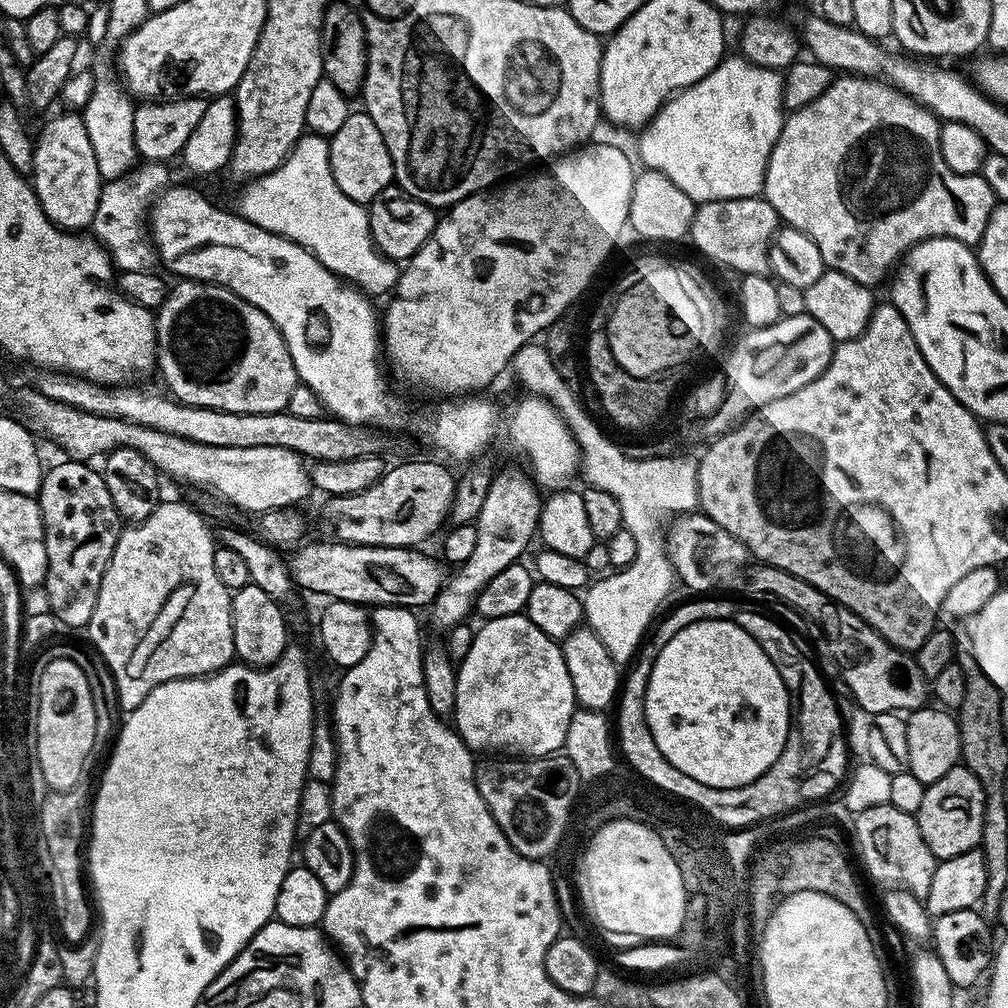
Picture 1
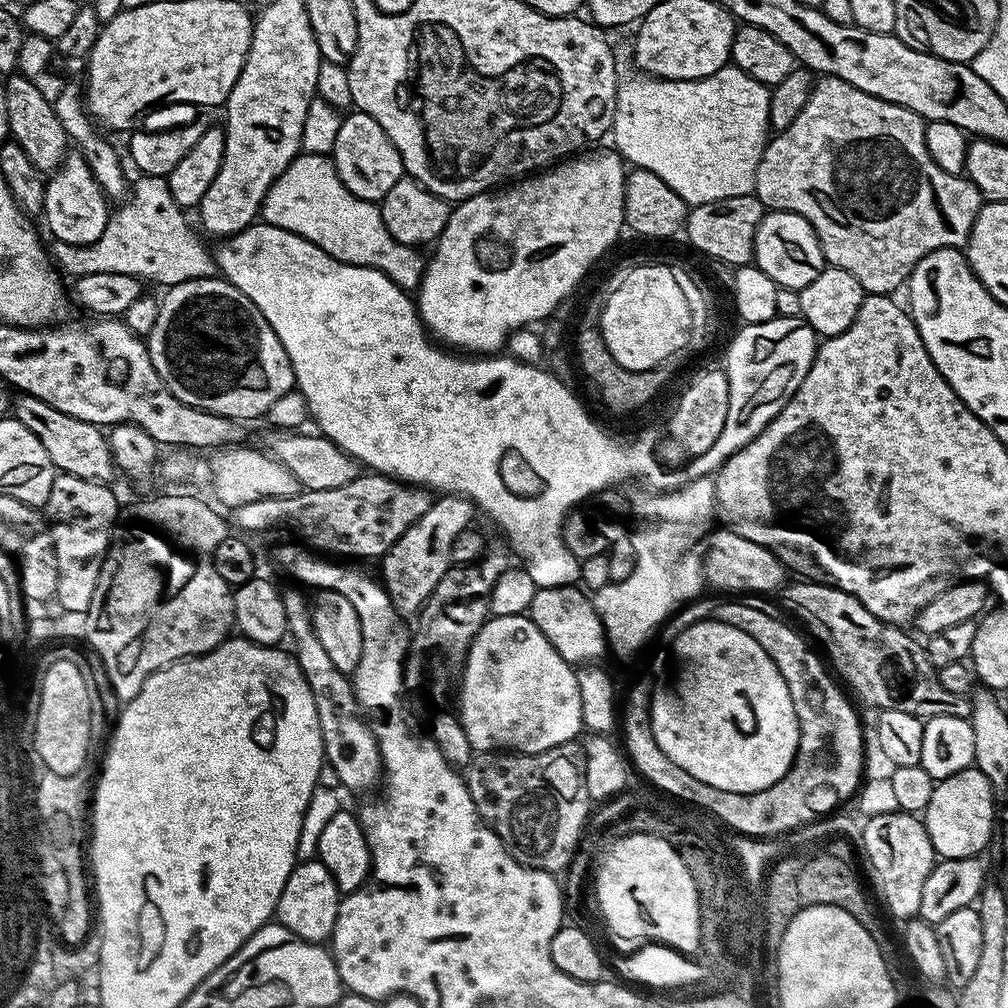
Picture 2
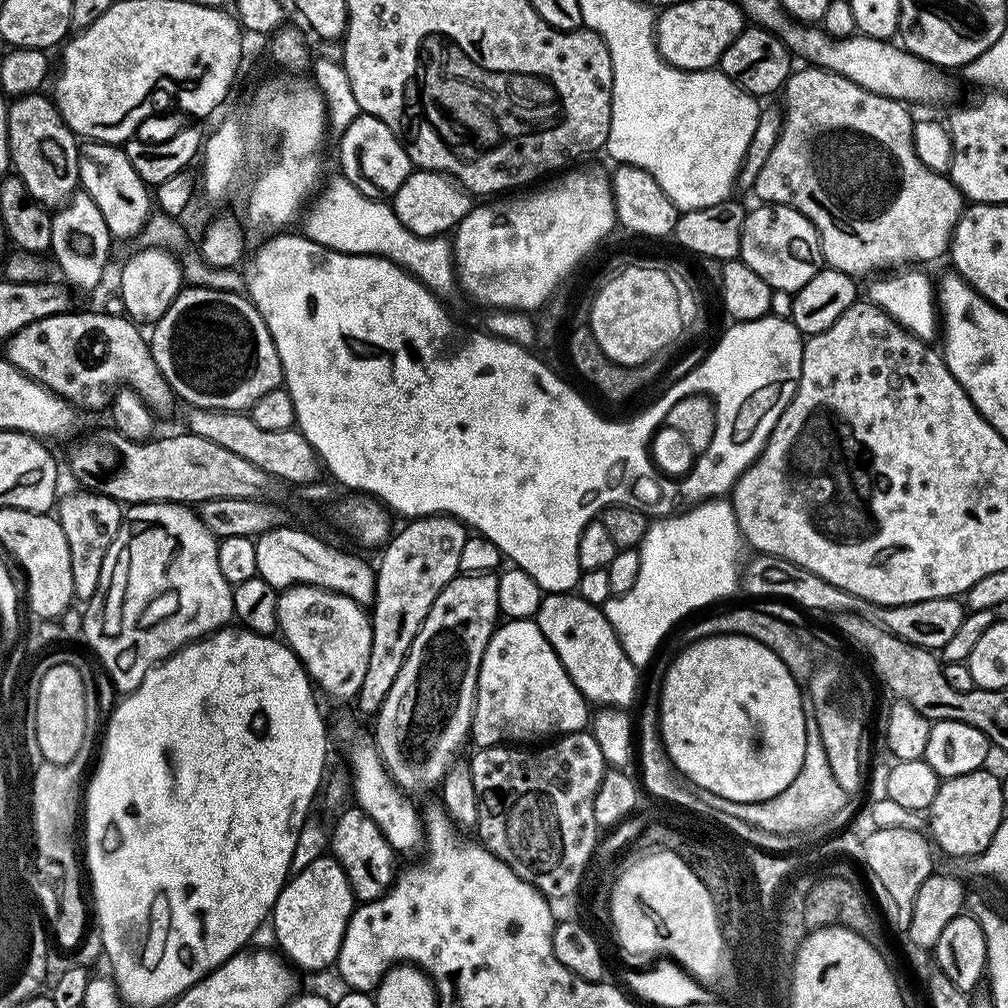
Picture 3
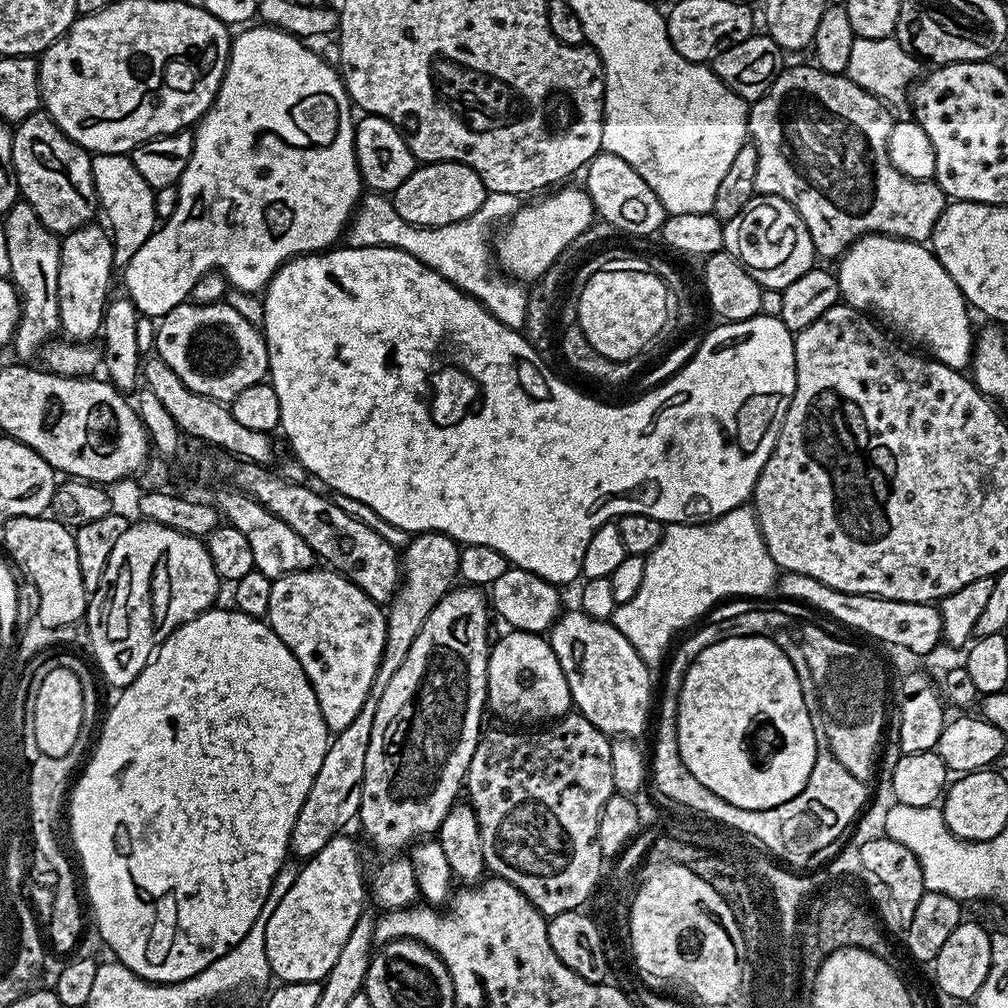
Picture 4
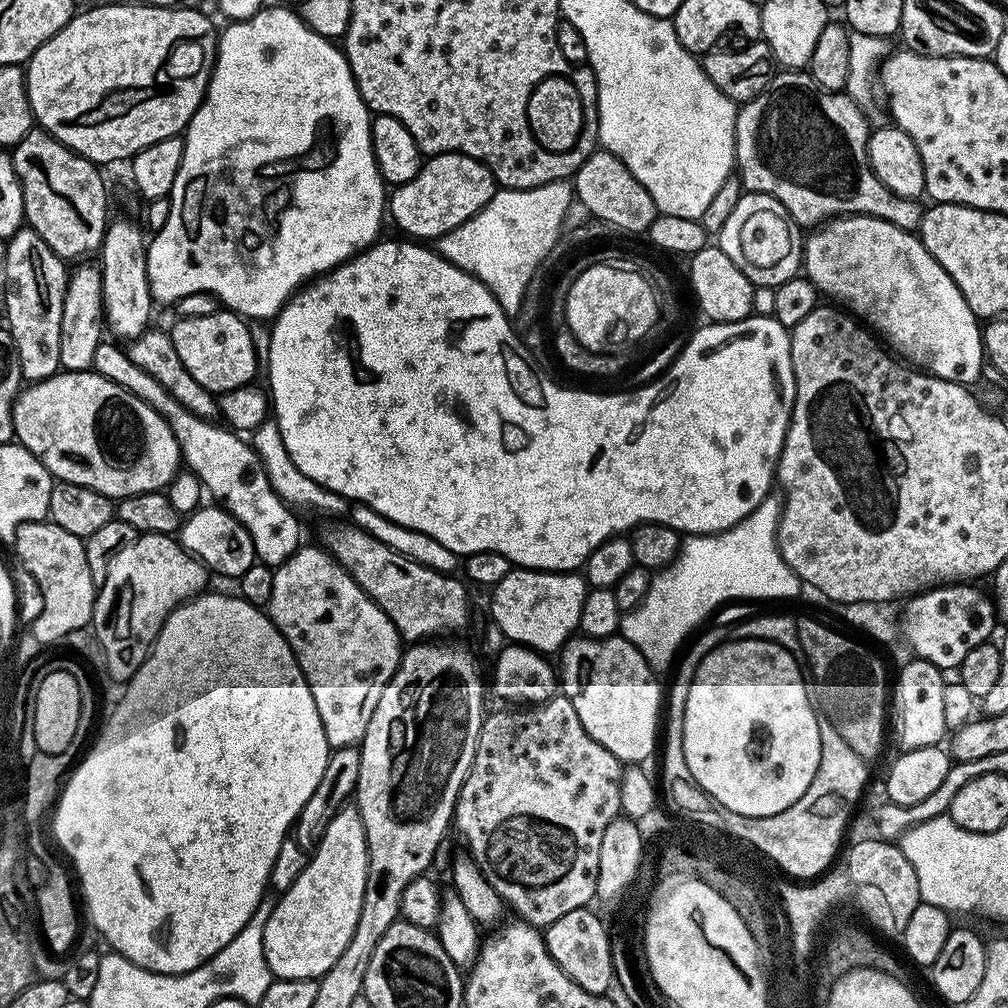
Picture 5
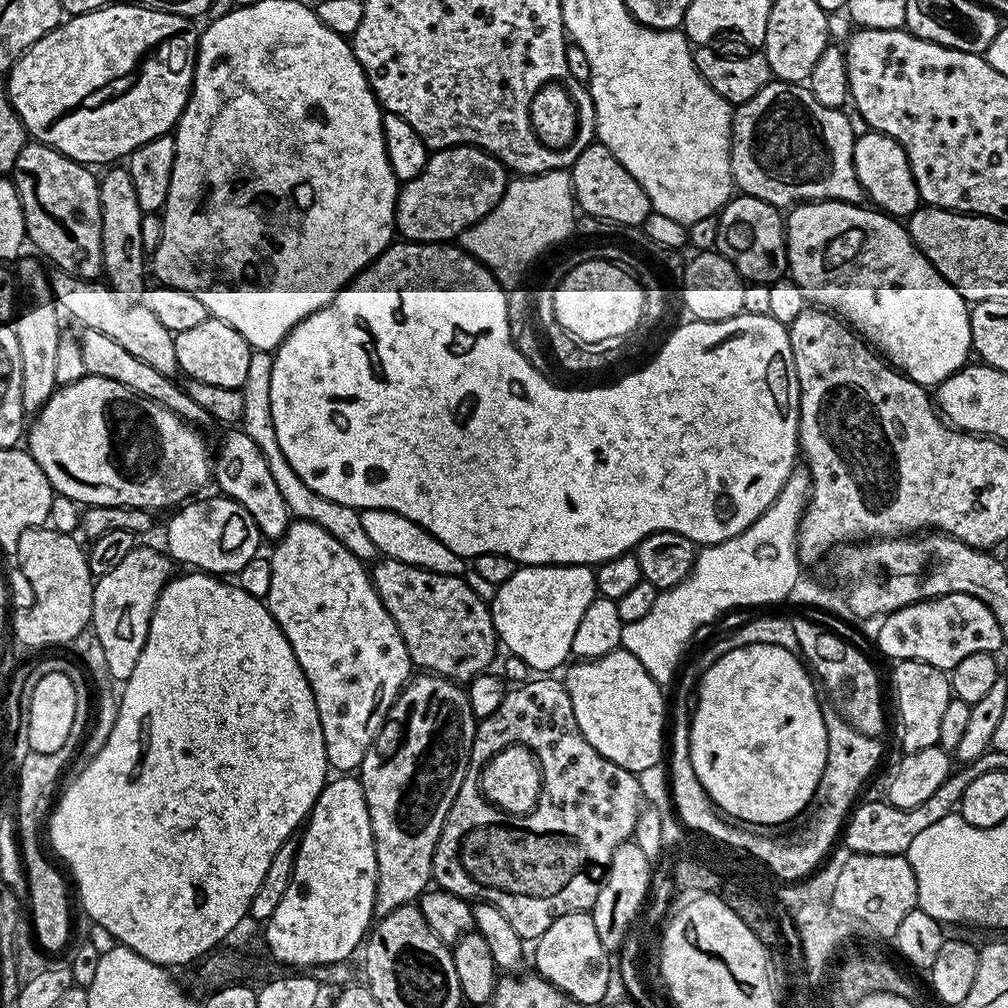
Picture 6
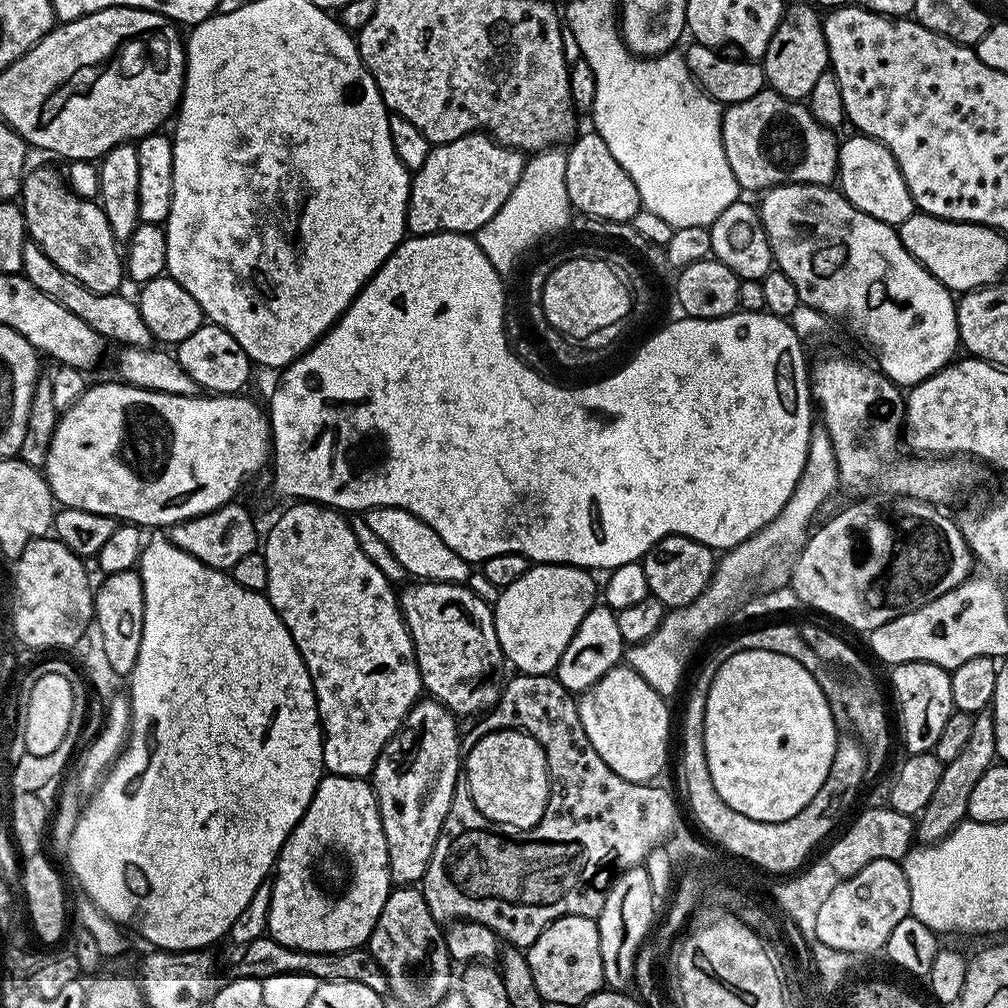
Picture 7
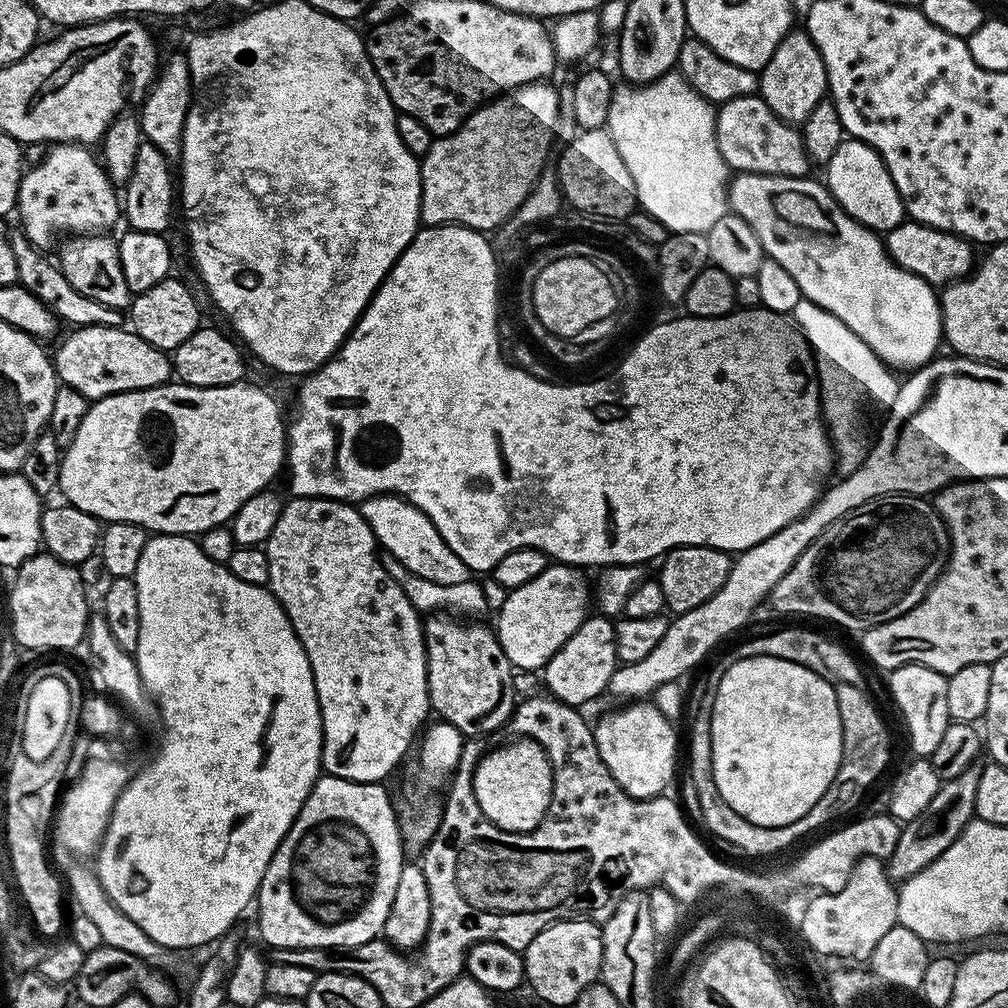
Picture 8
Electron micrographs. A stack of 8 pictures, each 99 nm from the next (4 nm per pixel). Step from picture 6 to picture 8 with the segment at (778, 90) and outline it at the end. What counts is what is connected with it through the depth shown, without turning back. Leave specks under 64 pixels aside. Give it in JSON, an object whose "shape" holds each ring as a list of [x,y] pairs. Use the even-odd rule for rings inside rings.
{"shape":[[[758,94],[734,98],[716,108],[716,145],[724,163],[736,172],[761,172],[771,176],[808,176],[810,161],[804,149],[803,135],[785,120],[779,120]]]}

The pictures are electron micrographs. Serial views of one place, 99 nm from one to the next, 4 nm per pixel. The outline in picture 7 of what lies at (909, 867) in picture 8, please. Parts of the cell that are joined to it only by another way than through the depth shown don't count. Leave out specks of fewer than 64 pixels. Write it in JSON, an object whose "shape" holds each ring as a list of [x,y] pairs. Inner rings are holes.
{"shape":[[[991,711],[975,713],[970,726],[970,738],[966,738],[966,746],[962,746],[962,751],[959,752],[958,758],[954,758],[954,762],[944,765],[942,778],[938,778],[938,787],[934,789],[930,802],[926,802],[924,809],[918,813],[914,836],[921,845],[935,844],[937,840],[949,836],[964,821],[970,806],[970,793],[974,790],[978,778],[982,778],[982,774],[986,774],[988,767],[997,763],[997,760],[994,718]]]}

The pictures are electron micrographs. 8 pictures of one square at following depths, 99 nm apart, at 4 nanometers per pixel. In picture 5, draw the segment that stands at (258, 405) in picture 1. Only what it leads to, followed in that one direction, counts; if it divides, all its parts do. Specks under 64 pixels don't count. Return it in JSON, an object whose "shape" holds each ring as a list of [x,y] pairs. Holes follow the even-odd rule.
{"shape":[[[217,310],[205,316],[185,316],[177,321],[170,328],[174,350],[178,350],[182,366],[190,370],[198,386],[206,386],[208,392],[219,394],[241,388],[243,384],[251,384],[257,379],[258,365],[250,340],[250,328],[236,313]]]}

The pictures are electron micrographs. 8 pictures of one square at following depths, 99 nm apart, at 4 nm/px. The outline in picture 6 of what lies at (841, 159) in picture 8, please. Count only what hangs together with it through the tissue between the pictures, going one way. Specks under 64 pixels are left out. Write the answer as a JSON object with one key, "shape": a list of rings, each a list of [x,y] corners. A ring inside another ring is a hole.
{"shape":[[[861,131],[854,142],[854,170],[865,197],[879,211],[887,212],[889,216],[907,218],[921,207],[922,201],[910,170],[910,162],[906,158],[906,150],[902,150],[894,138],[881,132]]]}

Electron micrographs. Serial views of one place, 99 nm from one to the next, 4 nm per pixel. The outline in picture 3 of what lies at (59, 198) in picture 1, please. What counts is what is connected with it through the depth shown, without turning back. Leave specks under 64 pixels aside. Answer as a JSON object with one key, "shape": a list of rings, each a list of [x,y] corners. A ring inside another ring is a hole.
{"shape":[[[83,190],[77,191],[60,208],[52,212],[52,247],[50,256],[56,259],[65,281],[73,289],[88,292],[100,284],[104,271],[108,268],[108,251],[114,244],[114,237],[102,218],[98,205]]]}

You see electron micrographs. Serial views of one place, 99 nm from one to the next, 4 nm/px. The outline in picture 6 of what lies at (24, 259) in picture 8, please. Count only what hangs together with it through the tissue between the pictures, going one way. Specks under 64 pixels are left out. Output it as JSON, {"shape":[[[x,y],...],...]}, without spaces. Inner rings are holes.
{"shape":[[[53,271],[50,283],[52,299],[67,315],[69,312],[80,323],[81,329],[89,328],[98,330],[98,334],[107,334],[112,341],[118,342],[126,351],[134,354],[134,358],[139,358],[141,362],[146,362],[146,366],[158,370],[158,374],[170,377],[177,375],[178,354],[174,354],[175,335],[166,330],[166,326],[162,326],[162,321],[144,303],[125,299],[107,283],[83,280],[69,272]]]}

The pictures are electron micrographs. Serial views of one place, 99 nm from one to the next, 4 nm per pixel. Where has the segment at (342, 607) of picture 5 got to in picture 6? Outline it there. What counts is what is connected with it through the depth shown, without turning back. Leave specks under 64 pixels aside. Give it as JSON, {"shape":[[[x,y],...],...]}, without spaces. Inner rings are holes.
{"shape":[[[293,519],[283,536],[275,541],[273,548],[276,549],[270,552],[272,573],[270,574],[270,594],[266,598],[268,609],[272,617],[278,622],[282,634],[286,634],[286,642],[290,642],[290,650],[294,650],[294,658],[298,658],[298,666],[302,666],[302,674],[306,674],[306,682],[310,682],[310,690],[314,694],[314,702],[318,706],[318,718],[322,722],[322,734],[324,735],[326,758],[329,765],[337,773],[351,773],[353,770],[359,769],[362,758],[366,758],[374,738],[382,730],[384,719],[388,717],[392,703],[399,698],[400,691],[404,689],[404,685],[413,675],[412,659],[406,650],[406,642],[402,642],[402,634],[398,630],[398,626],[394,626],[394,618],[390,618],[386,606],[382,606],[382,602],[378,598],[365,561],[358,559],[354,554],[350,554],[350,550],[346,550],[346,546],[342,546],[342,542],[338,542],[338,538],[334,538],[334,534],[328,534],[326,530],[322,530],[322,526],[316,526],[314,522]]]}

